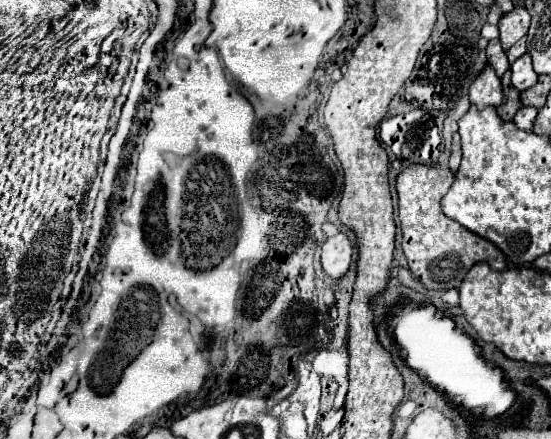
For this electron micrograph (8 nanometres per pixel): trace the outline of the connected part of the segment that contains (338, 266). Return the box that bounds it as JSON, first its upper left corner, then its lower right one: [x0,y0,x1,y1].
[322,233,352,281]

